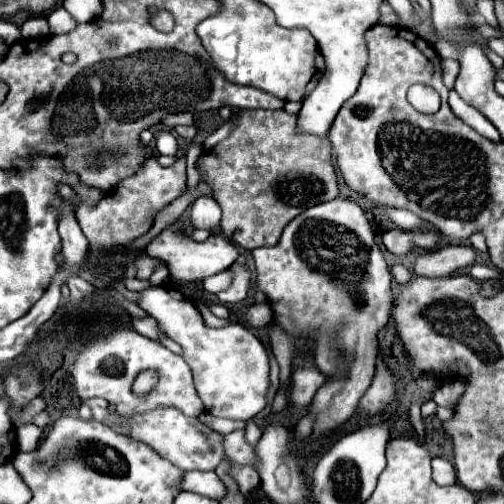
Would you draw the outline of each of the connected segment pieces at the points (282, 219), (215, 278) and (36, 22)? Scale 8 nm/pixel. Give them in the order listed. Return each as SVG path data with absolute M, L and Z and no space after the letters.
M284 109L274 111L238 111L236 125L230 135L220 141L214 149L204 153L196 165L204 173L204 181L212 189L212 197L222 209L220 231L228 237L234 245L242 249L256 249L264 245L276 245L282 229L302 211L314 207L318 203L330 201L338 197L338 181L336 171L330 167L330 141L328 137L306 137L296 129L298 115L290 115Z
M226 269L226 271L222 271L222 273L216 273L216 275L212 275L212 277L206 277L206 279L204 279L204 289L206 289L208 293L218 293L218 291L222 291L222 289L228 289L230 283L232 283L232 273Z
M36 15L30 17L24 25L22 25L22 37L24 39L40 39L48 35L48 19L44 15Z

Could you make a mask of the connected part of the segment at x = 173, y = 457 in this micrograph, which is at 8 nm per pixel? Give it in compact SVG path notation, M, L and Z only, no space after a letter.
M90 399L86 401L86 405L92 407L94 411L94 419L100 421L112 421L112 423L120 423L120 419L132 429L132 439L142 441L146 445L150 445L154 451L158 451L164 459L172 461L178 469L182 471L214 471L218 467L220 461L228 459L222 447L224 437L212 429L208 429L204 423L200 423L196 417L186 417L182 415L178 409L156 409L152 413L144 413L144 415L132 415L132 417L120 417L110 415L106 401L104 399Z

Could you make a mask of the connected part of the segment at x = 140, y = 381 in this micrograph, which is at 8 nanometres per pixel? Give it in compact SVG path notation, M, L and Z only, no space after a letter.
M148 369L148 371L140 373L140 375L136 377L134 385L132 385L134 393L136 393L136 395L144 395L144 393L150 393L150 391L152 391L152 385L156 385L156 377L158 377L158 373L156 373L154 369Z

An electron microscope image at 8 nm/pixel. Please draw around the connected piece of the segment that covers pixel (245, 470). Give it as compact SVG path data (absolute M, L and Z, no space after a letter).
M232 465L232 475L234 475L234 479L238 481L238 485L240 485L240 491L244 493L244 495L248 495L250 491L254 491L256 487L258 487L258 483L260 483L260 477L258 477L258 473L254 471L254 469L250 469L250 467L240 467L240 465Z

